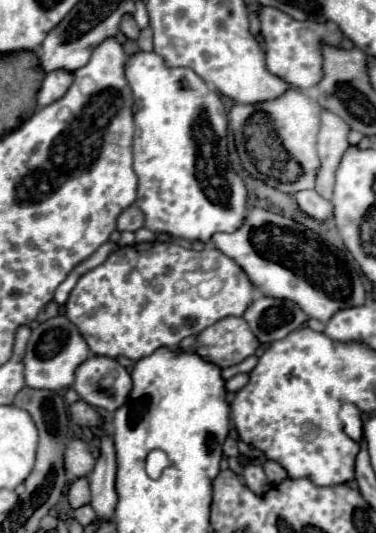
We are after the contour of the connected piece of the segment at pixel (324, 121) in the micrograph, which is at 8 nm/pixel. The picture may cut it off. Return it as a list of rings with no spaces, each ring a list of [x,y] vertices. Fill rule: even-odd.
[[[331,111],[321,113],[321,131],[319,131],[319,147],[317,147],[321,159],[321,171],[317,171],[315,191],[323,199],[333,197],[337,163],[341,163],[341,155],[349,147],[347,135],[349,135],[349,125],[341,117],[333,115]]]

